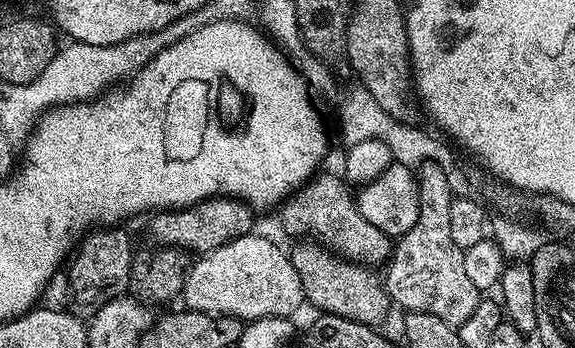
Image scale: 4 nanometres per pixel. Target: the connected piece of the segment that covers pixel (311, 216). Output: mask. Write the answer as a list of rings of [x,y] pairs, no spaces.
[[[322,171],[311,177],[306,184],[294,190],[277,210],[277,213],[279,212],[278,221],[282,224],[283,231],[290,237],[298,237],[294,239],[313,239],[344,261],[354,261],[357,265],[367,267],[385,266],[390,260],[392,238],[384,231],[380,231],[380,227],[372,227],[372,223],[368,223],[368,219],[364,219],[364,215],[360,215],[355,194],[348,188],[347,182],[341,176],[338,177]]]

